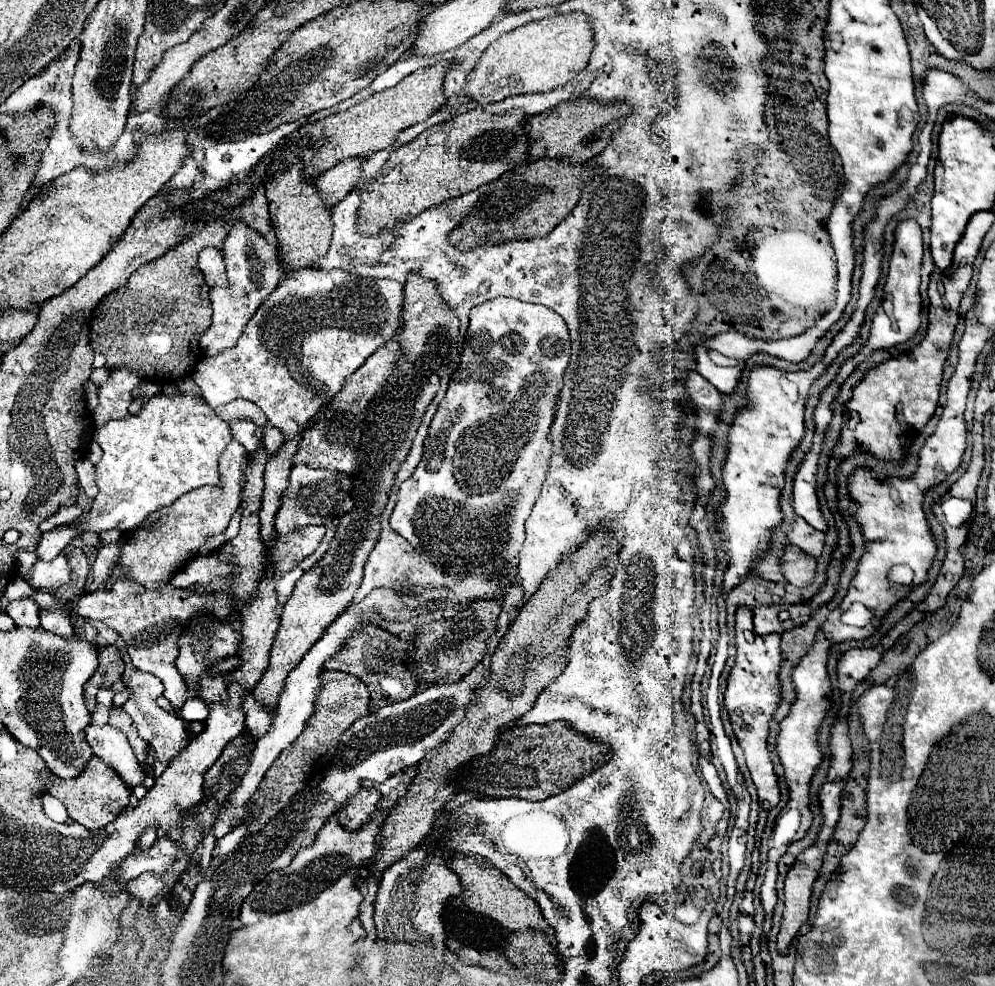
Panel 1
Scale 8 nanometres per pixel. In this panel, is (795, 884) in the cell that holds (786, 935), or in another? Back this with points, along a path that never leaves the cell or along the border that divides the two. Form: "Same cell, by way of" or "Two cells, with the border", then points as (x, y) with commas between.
Same cell, by way of (790, 910)

